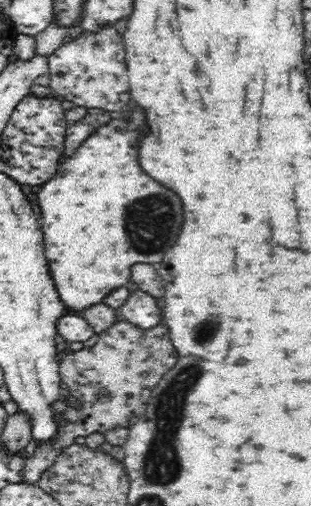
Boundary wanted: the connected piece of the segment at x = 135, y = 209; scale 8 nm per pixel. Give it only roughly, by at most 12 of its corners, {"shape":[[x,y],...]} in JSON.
{"shape":[[111,119],[34,200],[75,314],[161,262],[183,224]]}

